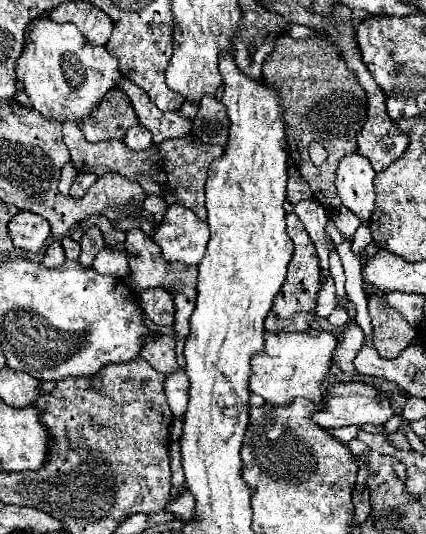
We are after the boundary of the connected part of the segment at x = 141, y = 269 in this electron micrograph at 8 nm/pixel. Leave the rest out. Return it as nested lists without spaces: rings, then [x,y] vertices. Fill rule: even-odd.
[[[130,230],[126,234],[126,254],[130,262],[130,278],[128,284],[134,286],[134,290],[140,294],[142,290],[148,288],[160,288],[168,284],[168,288],[176,288],[176,298],[174,300],[174,334],[180,338],[186,338],[190,332],[190,316],[192,308],[196,308],[196,280],[198,280],[198,268],[184,268],[184,264],[168,264],[164,256],[160,256],[160,248],[156,248],[156,242],[150,240],[144,232],[140,230]]]

